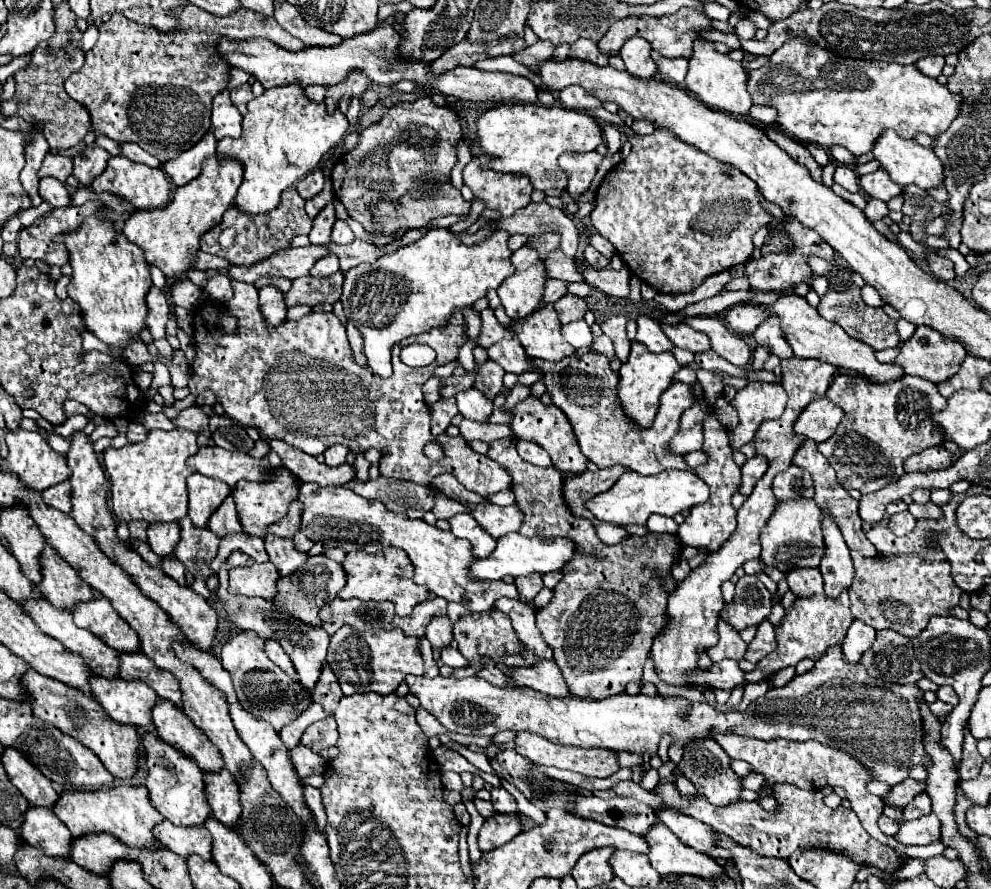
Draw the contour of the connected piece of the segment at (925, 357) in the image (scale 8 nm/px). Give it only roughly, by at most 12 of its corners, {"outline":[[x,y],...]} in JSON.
{"outline":[[922,325],[900,345],[894,365],[942,383],[966,349]]}

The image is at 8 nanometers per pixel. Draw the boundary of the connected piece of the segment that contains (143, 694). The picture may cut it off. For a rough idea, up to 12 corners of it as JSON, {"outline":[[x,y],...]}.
{"outline":[[142,681],[90,685],[114,721],[152,723],[158,695]]}

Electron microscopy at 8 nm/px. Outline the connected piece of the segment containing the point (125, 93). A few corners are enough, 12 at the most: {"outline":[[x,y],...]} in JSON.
{"outline":[[114,13],[66,93],[162,163],[210,131],[220,39],[306,45],[274,17]]}

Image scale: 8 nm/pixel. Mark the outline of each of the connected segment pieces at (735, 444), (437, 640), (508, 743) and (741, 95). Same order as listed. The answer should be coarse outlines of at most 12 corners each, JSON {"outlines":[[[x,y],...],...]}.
{"outlines":[[[748,381],[732,401],[740,425],[732,449],[778,419],[788,397],[780,383]],[[448,613],[432,617],[426,625],[426,639],[436,649],[452,641]],[[506,731],[494,737],[500,749],[514,749],[516,733]],[[696,39],[686,87],[708,107],[746,115],[742,63]]]}

